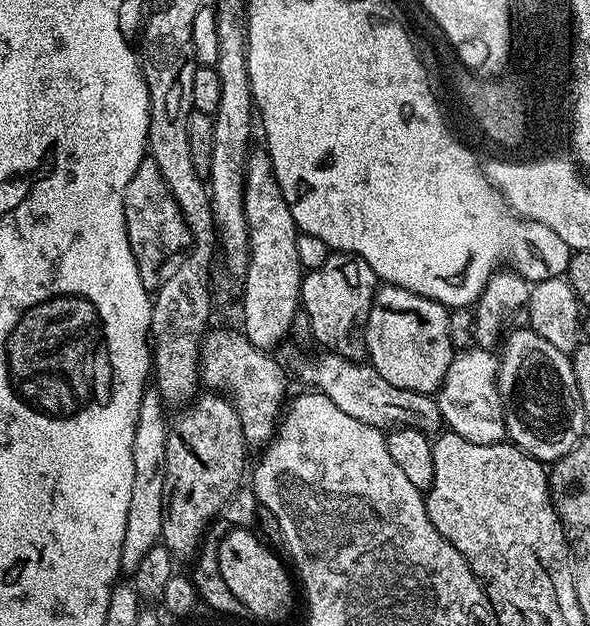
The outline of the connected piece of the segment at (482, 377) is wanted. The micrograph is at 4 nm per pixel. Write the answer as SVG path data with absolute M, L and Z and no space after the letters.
M474 346L454 355L435 399L444 427L467 442L500 444L506 439L503 398L497 389L498 357L490 349Z

